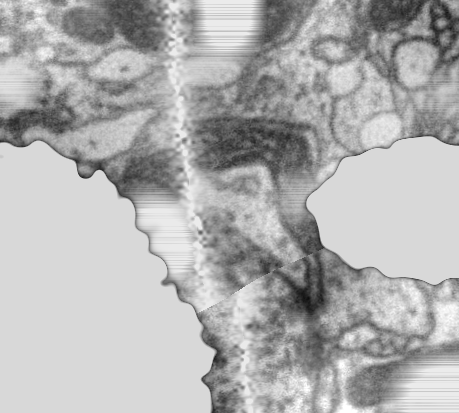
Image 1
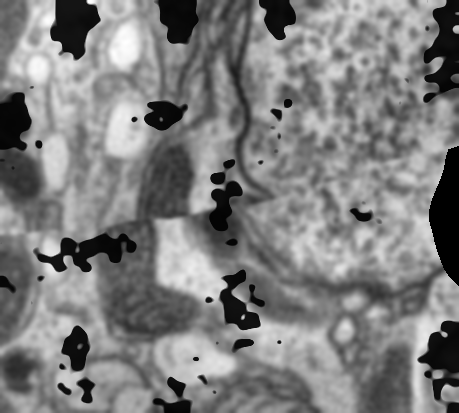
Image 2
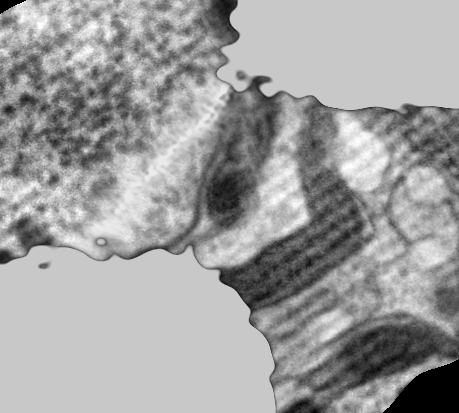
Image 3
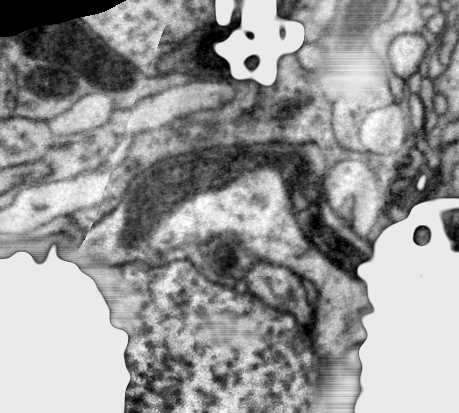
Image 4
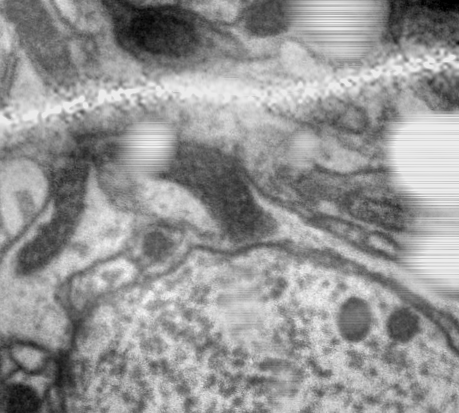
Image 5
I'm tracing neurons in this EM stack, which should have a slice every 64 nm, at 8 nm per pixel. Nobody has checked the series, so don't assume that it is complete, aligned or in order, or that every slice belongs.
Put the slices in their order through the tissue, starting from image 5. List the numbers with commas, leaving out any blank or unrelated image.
5, 4, 1, 3, 2

